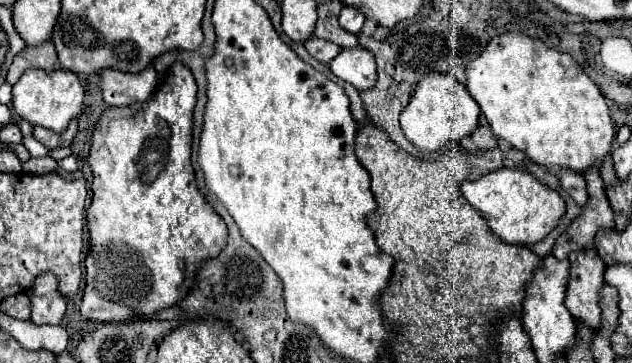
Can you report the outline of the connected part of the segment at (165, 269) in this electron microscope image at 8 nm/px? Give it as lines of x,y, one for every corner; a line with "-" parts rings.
174,64
170,68
168,78
160,84
160,88
154,92
154,96
144,102
144,104
134,104
126,108
108,108
104,116
100,118
94,136
92,136
92,148
88,162
94,172
94,182
92,182
92,206
88,208
88,228
90,228
90,252
86,256
86,288
84,288
84,298
80,304
80,312
84,320
92,322
130,322
130,320
142,320
144,316
154,316
160,310
176,306
188,292
190,286
194,286
194,278
198,274
198,266
206,262
206,258
216,258
224,248
226,248
226,238
228,230
224,220
206,204
204,196
200,194
196,180
194,180
194,170
190,164
190,148
192,148
192,124
194,124
194,106
196,106
196,94
198,86
194,82
192,72
182,66

